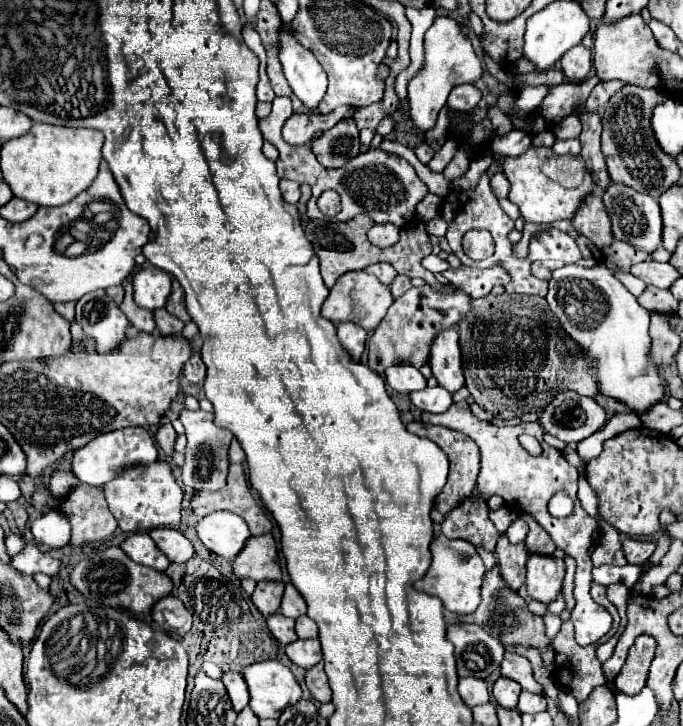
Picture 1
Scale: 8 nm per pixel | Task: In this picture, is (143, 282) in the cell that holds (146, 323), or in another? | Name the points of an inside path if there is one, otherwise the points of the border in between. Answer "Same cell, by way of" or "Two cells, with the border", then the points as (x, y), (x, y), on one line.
Two cells, with the border (132, 276), (131, 280), (133, 283), (134, 301), (140, 307), (143, 307), (144, 309), (148, 309), (148, 311), (153, 312)

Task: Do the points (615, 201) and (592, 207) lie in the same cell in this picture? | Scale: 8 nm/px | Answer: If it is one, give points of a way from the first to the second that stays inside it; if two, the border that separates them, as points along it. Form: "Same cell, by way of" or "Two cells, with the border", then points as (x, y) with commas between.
Two cells, with the border (602, 193), (603, 204), (606, 206), (608, 215), (610, 216), (612, 233), (614, 234), (615, 240)

